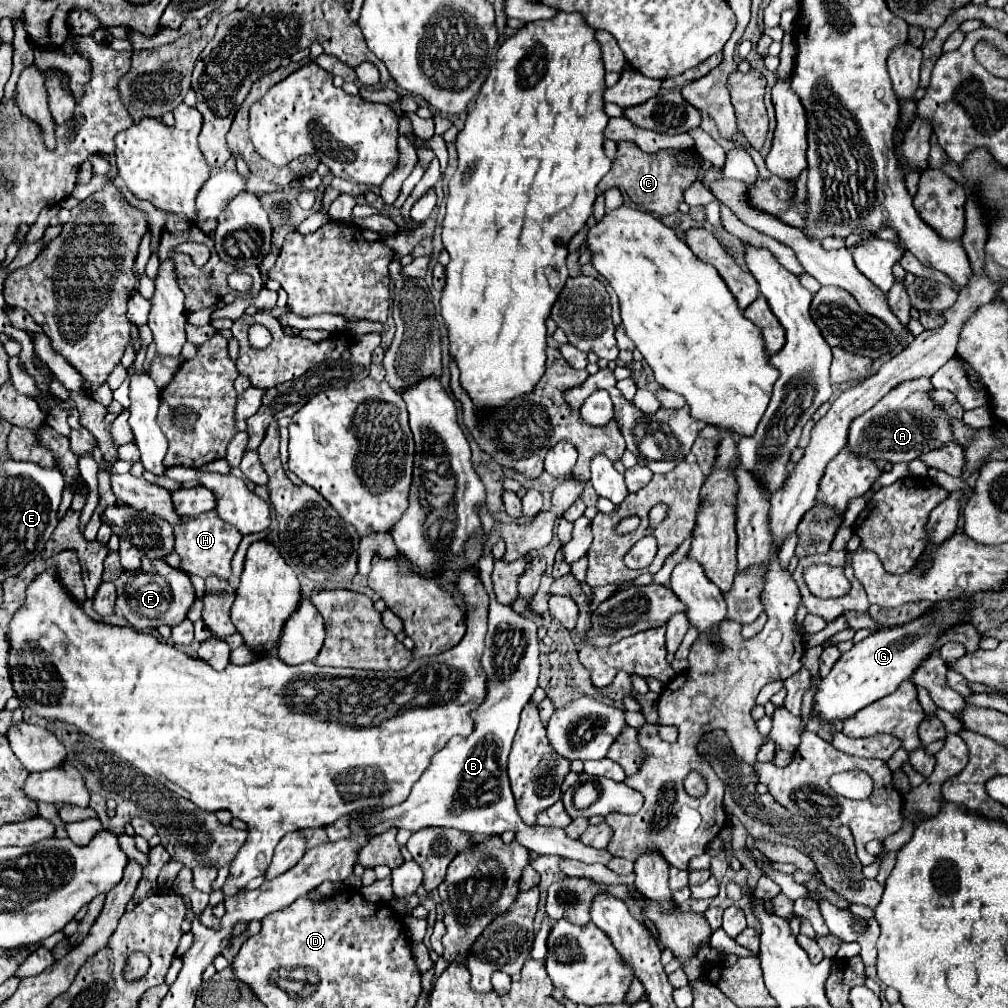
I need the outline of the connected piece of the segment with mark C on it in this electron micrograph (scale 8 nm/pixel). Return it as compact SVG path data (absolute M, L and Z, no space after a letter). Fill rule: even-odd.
M619 142L617 144L617 158L609 174L599 182L599 190L605 192L613 186L625 190L629 198L647 212L657 216L669 216L679 210L683 202L683 192L695 182L697 166L695 164L679 164L679 152L675 150L661 150L657 154L645 154L635 142Z

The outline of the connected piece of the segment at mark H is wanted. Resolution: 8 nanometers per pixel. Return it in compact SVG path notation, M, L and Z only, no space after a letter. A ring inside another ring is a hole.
M213 510L205 512L197 518L189 518L183 516L183 524L179 528L175 528L175 552L181 556L181 568L185 572L191 574L199 574L199 576L209 576L209 574L217 574L225 580L229 580L231 576L231 558L241 542L241 534L235 526L223 522Z

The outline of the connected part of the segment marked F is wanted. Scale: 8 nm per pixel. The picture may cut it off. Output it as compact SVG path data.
M145 560L137 572L123 572L117 580L117 610L137 630L159 628L161 624L177 626L187 618L187 612L195 604L197 596L189 576L177 568L171 568L165 560Z

